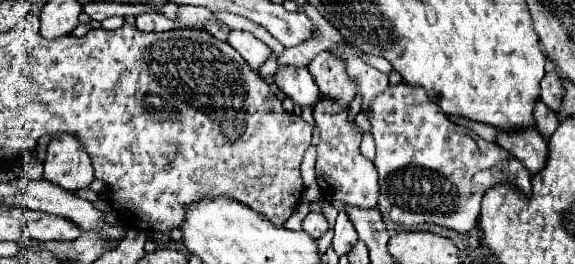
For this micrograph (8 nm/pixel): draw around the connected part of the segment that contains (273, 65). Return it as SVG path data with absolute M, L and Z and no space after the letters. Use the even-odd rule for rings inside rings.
M272 53L268 60L259 68L258 73L263 79L270 79L277 70L277 56Z

